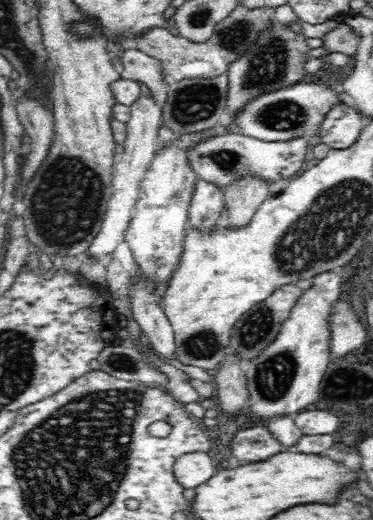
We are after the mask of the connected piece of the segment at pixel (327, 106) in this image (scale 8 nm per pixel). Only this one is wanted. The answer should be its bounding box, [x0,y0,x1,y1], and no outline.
[222,82,343,142]

